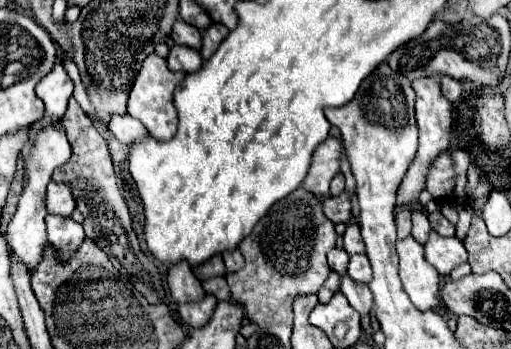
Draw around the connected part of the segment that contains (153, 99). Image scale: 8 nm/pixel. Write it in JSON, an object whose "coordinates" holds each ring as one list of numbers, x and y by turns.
{"coordinates":[[155,53,147,55,135,81,133,87,129,91,129,99,127,99,127,113,135,119,139,119,145,129,159,141,169,141,175,131,177,131,177,109,173,107,173,91,175,87,185,79,183,71,171,73,167,69,167,61,157,57]]}

